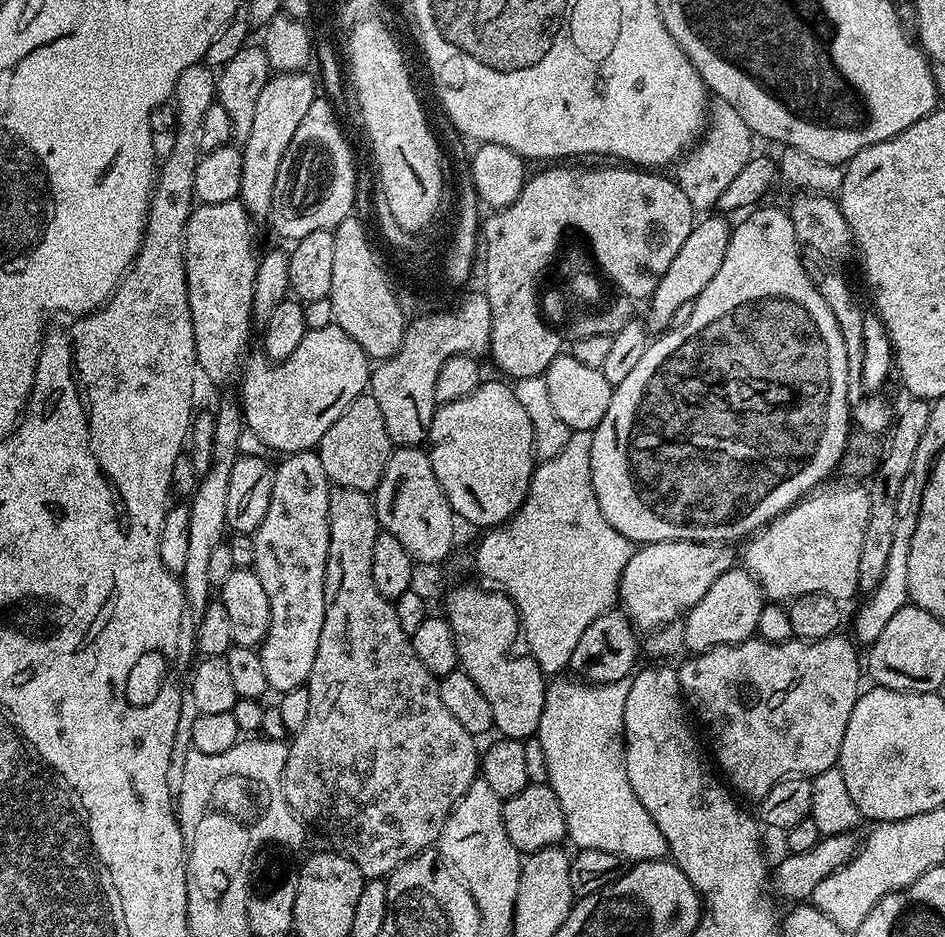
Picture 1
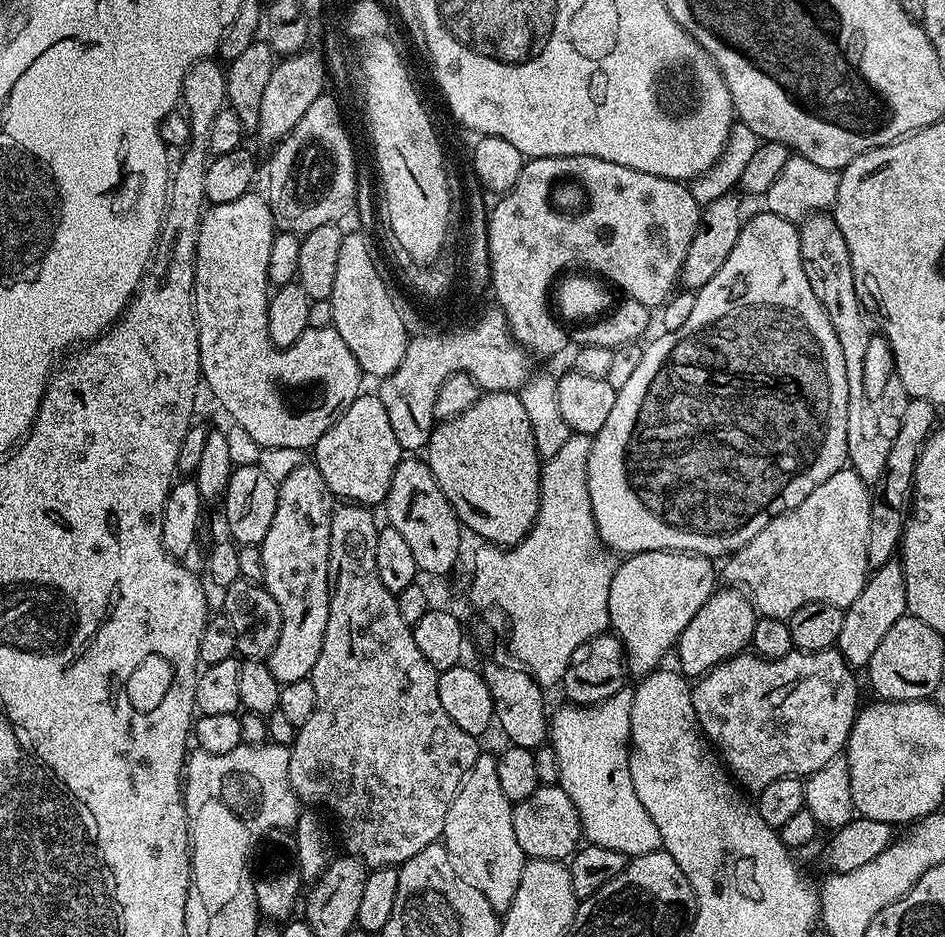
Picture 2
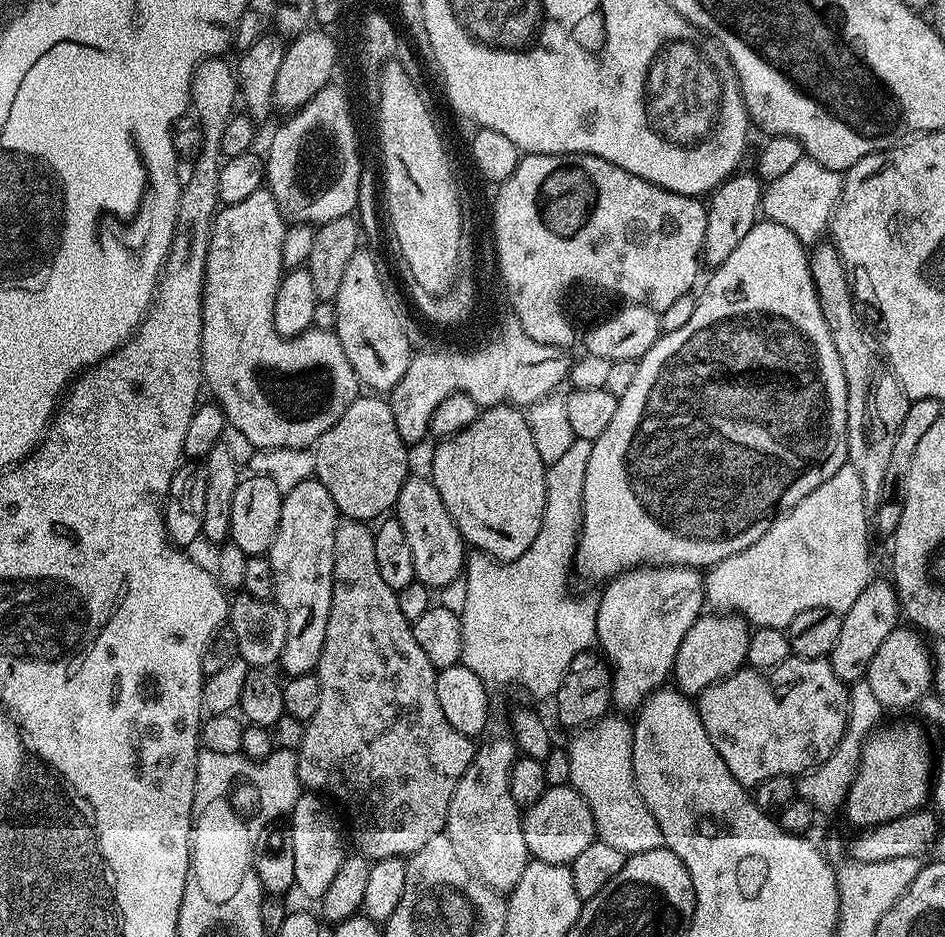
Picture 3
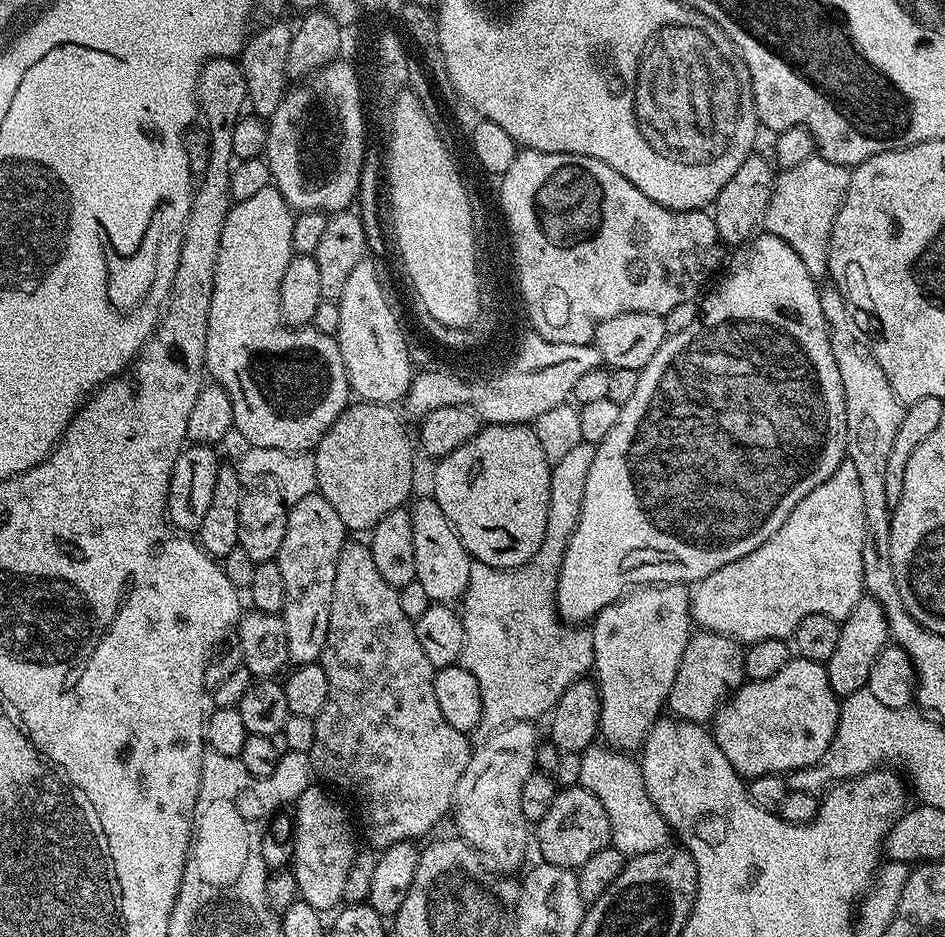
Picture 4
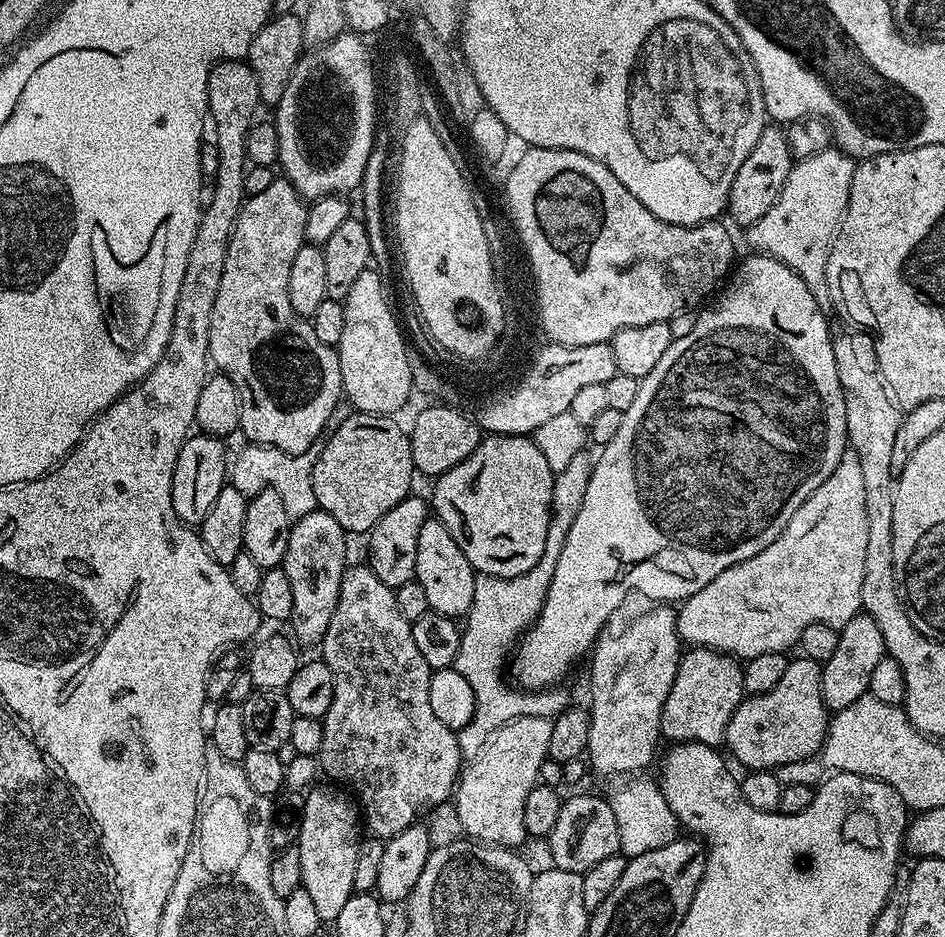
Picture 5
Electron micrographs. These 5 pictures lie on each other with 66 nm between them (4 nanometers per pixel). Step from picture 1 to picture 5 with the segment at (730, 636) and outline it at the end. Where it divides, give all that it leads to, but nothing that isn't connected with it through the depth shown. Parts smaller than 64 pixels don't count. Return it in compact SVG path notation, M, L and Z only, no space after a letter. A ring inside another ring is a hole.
M689 647L680 657L680 665L674 674L674 686L670 686L666 706L662 706L661 737L668 742L723 745L726 726L746 695L742 686L743 673L741 661L726 652Z

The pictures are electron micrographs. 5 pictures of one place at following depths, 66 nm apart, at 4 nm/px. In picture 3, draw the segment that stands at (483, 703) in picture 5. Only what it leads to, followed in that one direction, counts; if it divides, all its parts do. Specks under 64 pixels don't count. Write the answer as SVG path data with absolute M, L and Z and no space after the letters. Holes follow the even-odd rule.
M563 395L544 396L538 402L527 405L526 415L530 434L534 434L534 447L538 449L544 465L550 466L550 470L546 471L546 510L542 526L538 530L538 538L534 538L530 550L526 550L522 558L501 562L484 552L472 550L467 553L462 573L464 605L458 608L462 622L460 658L467 668L482 678L489 689L525 688L530 695L544 700L547 696L548 699L555 697L558 686L562 686L562 678L566 678L566 670L570 670L570 662L596 644L597 597L571 596L568 593L568 575L573 575L576 559L578 520L572 516L556 516L556 512L560 511L581 511L579 499L556 500L556 488L560 492L568 492L571 488L579 489L583 485L589 445L576 439L574 429L570 426L570 417L566 414L566 399Z

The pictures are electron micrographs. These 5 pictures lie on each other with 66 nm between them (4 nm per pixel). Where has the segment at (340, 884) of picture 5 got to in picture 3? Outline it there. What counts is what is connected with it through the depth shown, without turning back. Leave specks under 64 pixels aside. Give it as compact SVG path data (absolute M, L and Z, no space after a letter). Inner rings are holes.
M304 792L293 806L288 826L294 838L295 887L308 898L323 899L337 877L345 851L340 834L325 806L315 793Z

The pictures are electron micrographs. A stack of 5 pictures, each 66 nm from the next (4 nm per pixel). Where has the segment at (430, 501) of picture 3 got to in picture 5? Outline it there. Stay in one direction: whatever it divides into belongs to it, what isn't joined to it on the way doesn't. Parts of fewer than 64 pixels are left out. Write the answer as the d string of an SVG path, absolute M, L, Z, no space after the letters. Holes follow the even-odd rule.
M435 518L428 519L418 534L416 581L426 593L429 609L443 616L467 617L470 602L474 602L474 582L477 575L476 569L470 566L466 554L462 554L458 542L454 542L450 530L446 530L444 523Z

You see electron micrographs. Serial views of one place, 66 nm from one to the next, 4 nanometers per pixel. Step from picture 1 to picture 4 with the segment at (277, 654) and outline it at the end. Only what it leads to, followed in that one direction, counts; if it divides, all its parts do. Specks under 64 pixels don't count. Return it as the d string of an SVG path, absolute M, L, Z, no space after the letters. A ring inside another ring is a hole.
M319 491L311 492L289 507L286 538L282 538L275 562L282 572L285 587L282 615L288 639L288 659L293 665L317 663L326 646L334 574L338 570L338 554L342 554L345 543L346 529L342 518L338 518L334 506L330 506Z

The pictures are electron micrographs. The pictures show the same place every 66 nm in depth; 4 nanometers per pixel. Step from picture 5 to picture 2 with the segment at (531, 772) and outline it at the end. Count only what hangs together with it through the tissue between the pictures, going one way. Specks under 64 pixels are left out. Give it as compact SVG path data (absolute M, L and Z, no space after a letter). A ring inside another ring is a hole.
M481 754L460 783L454 802L450 802L450 810L446 810L446 826L442 837L442 843L447 846L459 871L475 888L482 890L482 894L486 894L486 902L490 902L497 914L507 912L514 902L514 894L518 894L518 882L522 882L522 870L526 863L522 847L518 846L514 836L512 808L512 803L506 798L506 794L502 794L502 786L498 783L496 756Z

